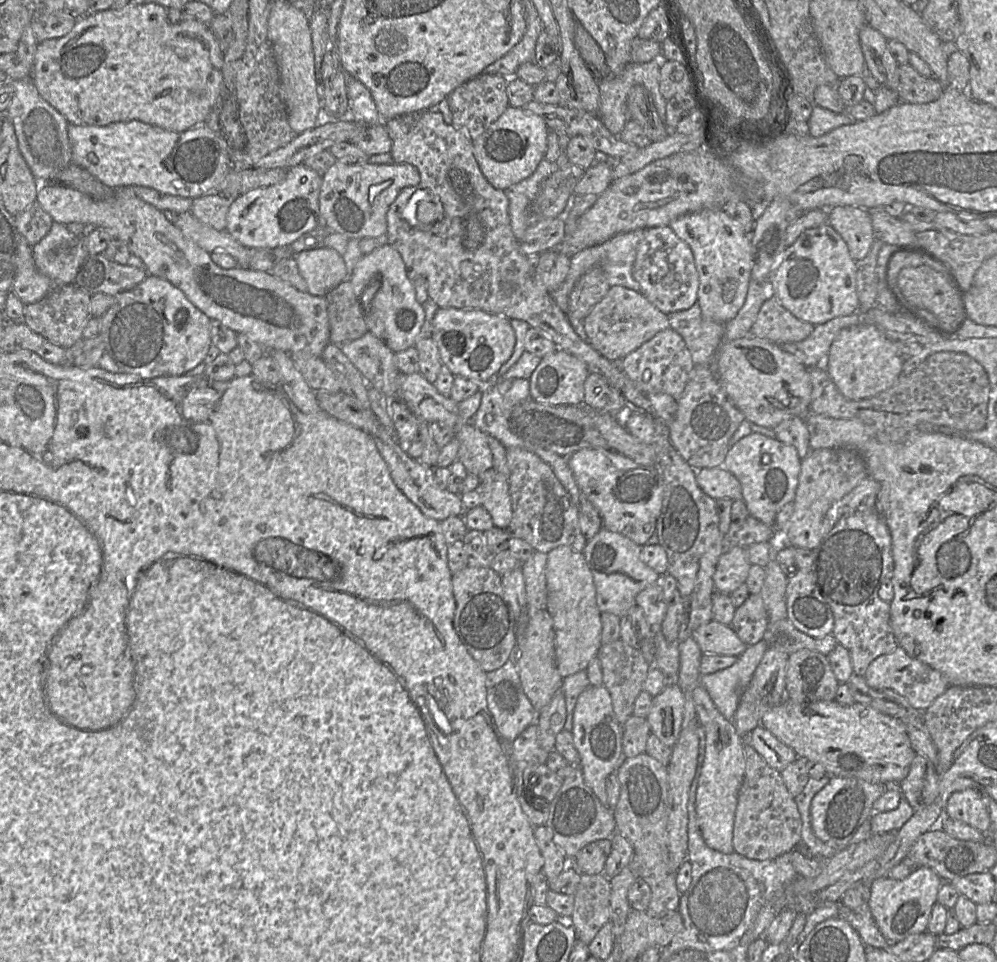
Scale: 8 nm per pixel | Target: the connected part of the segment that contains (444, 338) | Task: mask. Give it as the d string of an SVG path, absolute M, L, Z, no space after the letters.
M439 308L430 324L430 336L439 350L441 362L454 376L473 380L478 384L490 383L500 367L511 357L516 337L510 319L480 309Z

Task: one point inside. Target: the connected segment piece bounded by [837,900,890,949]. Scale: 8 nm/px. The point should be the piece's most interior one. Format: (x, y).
(861, 919)

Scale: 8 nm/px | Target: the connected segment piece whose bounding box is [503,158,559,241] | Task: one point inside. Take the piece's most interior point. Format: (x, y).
(520, 195)

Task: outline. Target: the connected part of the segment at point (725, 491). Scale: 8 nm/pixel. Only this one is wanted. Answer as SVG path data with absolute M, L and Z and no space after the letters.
M723 467L702 468L696 471L700 489L714 500L742 500L742 488L737 478Z

